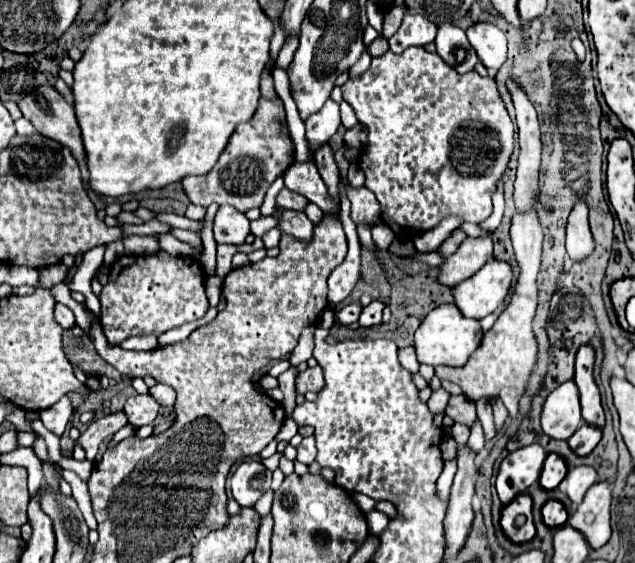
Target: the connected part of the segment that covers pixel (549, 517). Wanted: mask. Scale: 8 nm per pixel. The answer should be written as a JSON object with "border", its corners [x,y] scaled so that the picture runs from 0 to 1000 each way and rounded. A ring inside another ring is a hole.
{"border":[[[863,888],[854,902],[854,917],[857,917],[857,931],[866,934],[866,938],[879,938],[879,934],[888,934],[891,931],[891,920],[894,920],[894,909],[888,902],[885,892],[879,888]]]}

